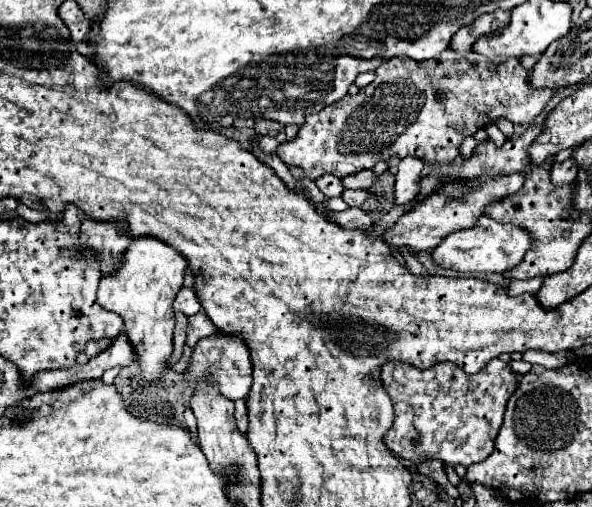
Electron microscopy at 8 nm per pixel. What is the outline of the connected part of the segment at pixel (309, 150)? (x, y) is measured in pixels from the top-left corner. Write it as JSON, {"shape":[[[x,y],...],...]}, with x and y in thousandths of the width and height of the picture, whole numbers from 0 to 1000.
{"shape":[[[760,93],[743,112],[723,120],[662,112],[635,136],[635,156],[608,176],[605,187],[588,187],[568,199],[568,207],[551,207],[541,223],[520,227],[520,239],[507,250],[500,274],[476,282],[466,302],[483,325],[510,329],[520,353],[534,353],[547,341],[581,349],[611,333],[628,333],[635,321],[655,318],[659,310],[682,314],[689,306],[716,318],[716,325],[736,333],[736,341],[750,341],[764,333],[784,270],[801,266],[841,231],[895,247],[922,215],[936,179],[939,176],[902,176],[875,112],[821,116],[804,101],[794,101],[791,112],[774,112]]]}

